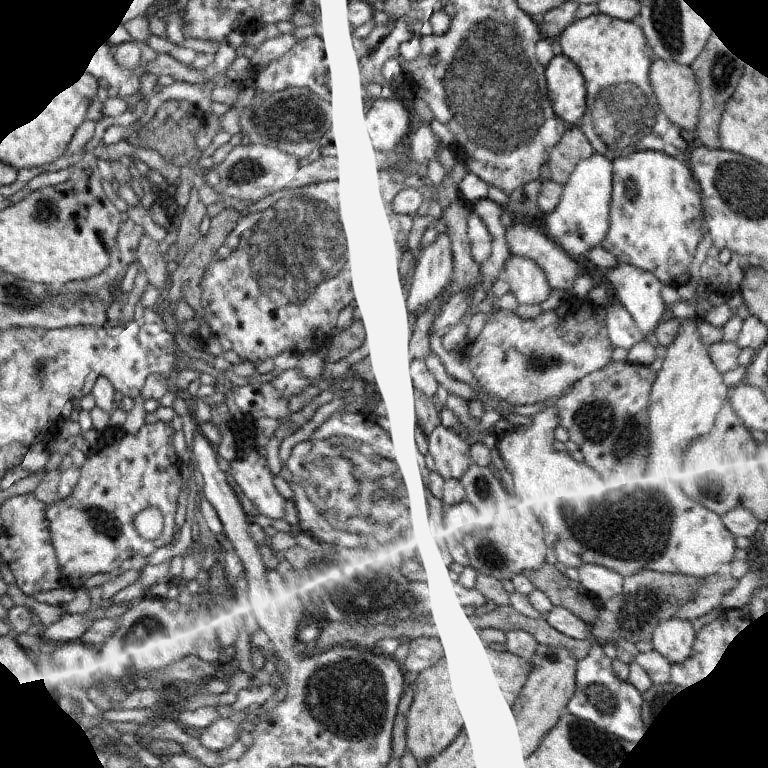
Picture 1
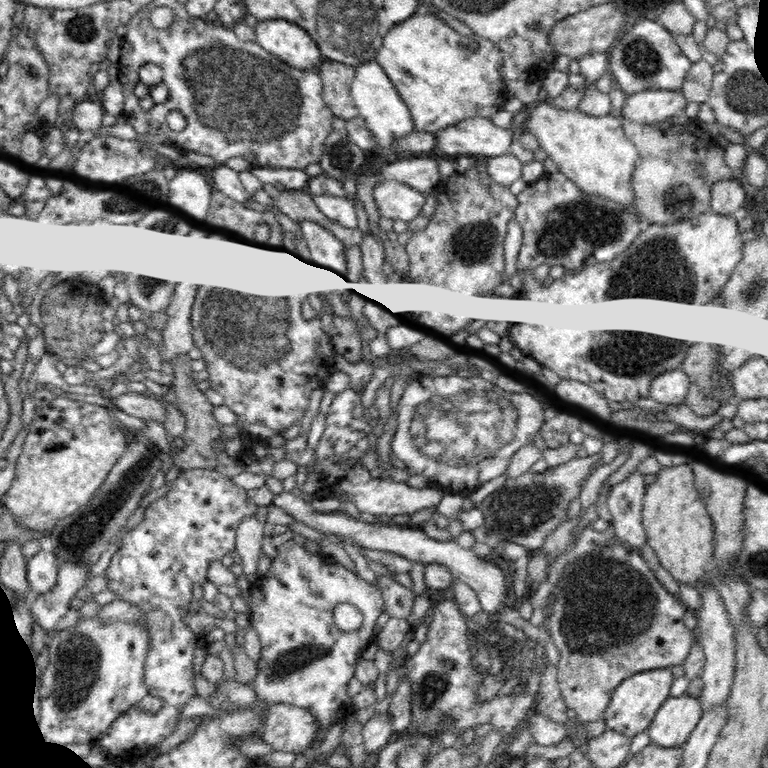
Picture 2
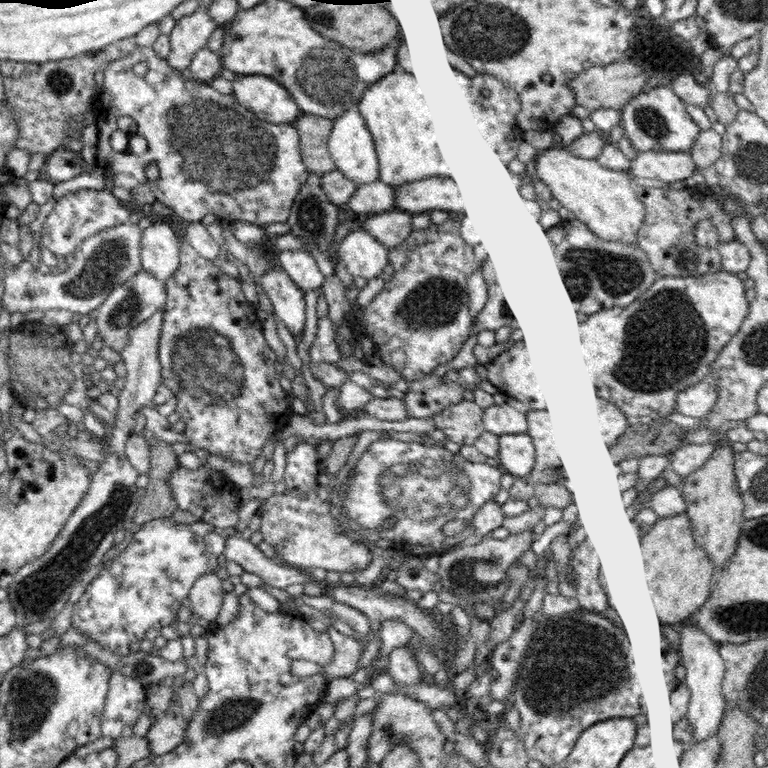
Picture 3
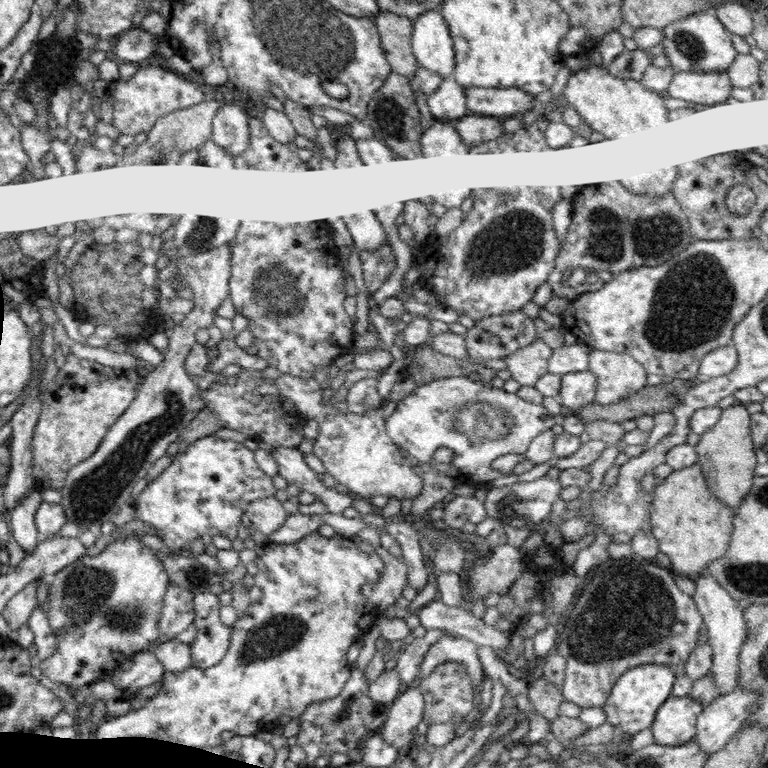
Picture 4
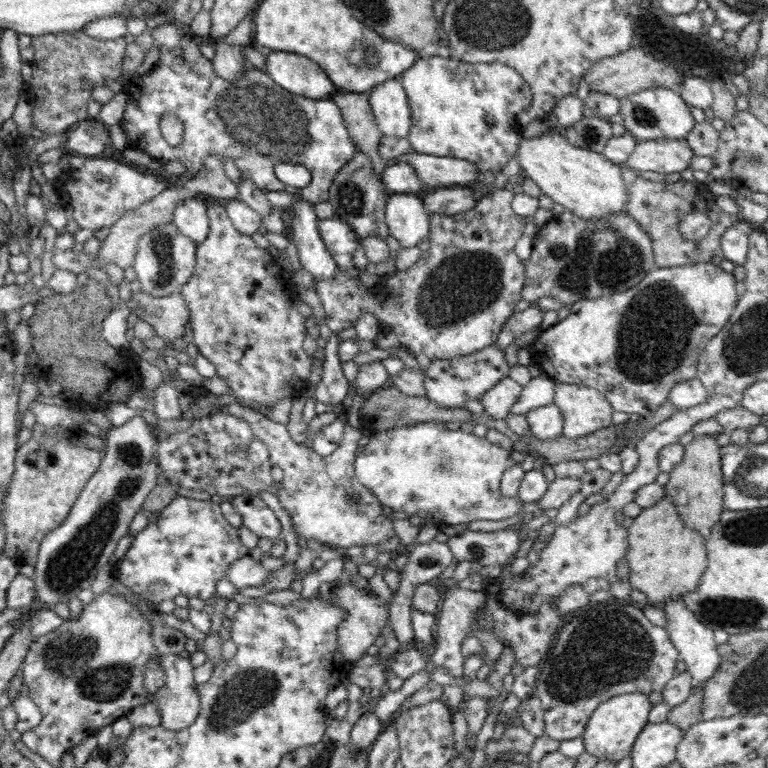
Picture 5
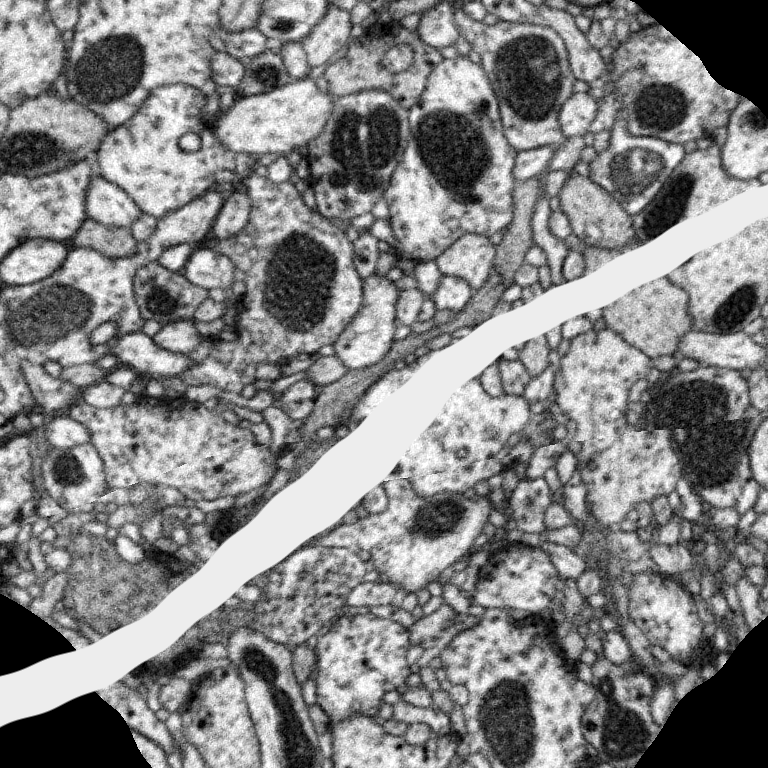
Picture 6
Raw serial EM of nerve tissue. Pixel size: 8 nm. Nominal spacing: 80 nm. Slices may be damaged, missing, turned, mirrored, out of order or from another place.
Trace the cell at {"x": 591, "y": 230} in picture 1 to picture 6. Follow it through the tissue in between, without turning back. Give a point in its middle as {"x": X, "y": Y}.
{"x": 106, "y": 202}

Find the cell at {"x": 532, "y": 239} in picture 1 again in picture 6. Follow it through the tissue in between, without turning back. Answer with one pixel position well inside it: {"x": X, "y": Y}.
{"x": 235, "y": 216}

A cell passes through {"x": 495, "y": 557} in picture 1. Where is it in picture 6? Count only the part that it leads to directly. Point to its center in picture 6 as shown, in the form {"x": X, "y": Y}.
{"x": 472, "y": 258}

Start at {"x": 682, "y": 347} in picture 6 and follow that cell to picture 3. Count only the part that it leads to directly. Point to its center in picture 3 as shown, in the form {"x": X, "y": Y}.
{"x": 704, "y": 673}

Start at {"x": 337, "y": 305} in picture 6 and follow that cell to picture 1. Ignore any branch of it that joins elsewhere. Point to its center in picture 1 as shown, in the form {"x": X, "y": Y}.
{"x": 536, "y": 360}

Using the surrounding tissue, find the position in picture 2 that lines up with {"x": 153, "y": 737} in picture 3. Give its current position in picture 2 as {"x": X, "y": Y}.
{"x": 202, "y": 693}

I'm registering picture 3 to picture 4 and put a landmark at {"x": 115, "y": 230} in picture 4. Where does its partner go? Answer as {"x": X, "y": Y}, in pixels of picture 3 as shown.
{"x": 44, "y": 310}

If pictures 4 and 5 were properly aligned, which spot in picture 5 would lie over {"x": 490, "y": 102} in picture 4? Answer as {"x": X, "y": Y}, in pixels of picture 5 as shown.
{"x": 450, "y": 171}

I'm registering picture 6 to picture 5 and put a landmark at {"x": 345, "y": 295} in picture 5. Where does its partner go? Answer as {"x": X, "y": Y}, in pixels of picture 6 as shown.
{"x": 226, "y": 363}

